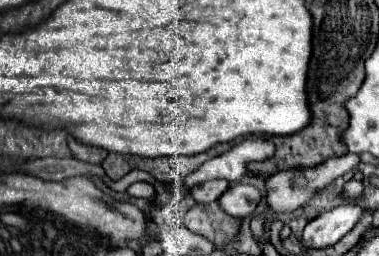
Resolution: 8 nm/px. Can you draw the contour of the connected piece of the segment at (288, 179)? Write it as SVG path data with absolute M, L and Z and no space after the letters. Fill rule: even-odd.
M343 154L337 158L329 158L327 162L319 164L317 168L307 168L307 170L285 170L279 174L273 174L267 178L267 200L269 200L269 208L275 212L293 212L297 210L301 204L305 204L319 188L327 186L329 182L333 182L337 176L343 176L347 172L353 172L359 166L359 156L357 154Z

